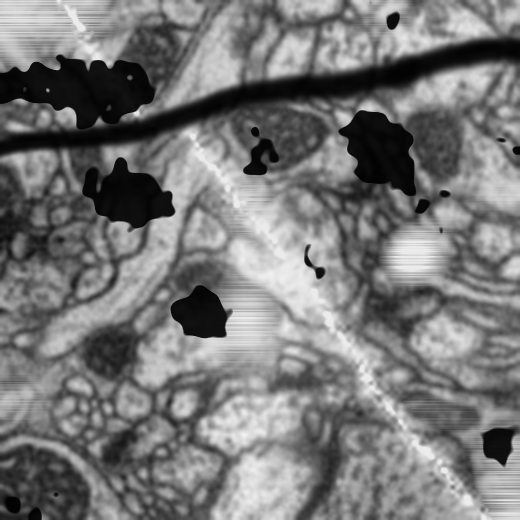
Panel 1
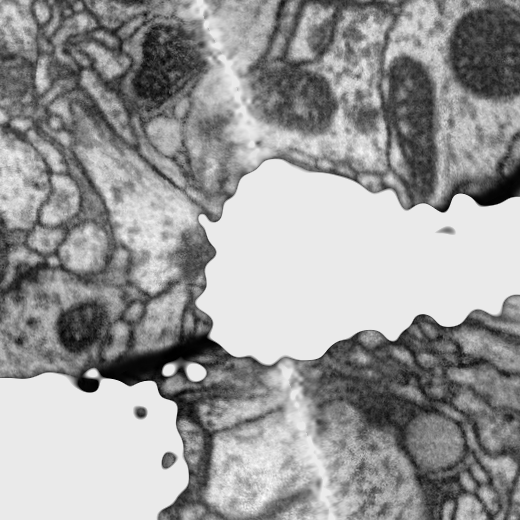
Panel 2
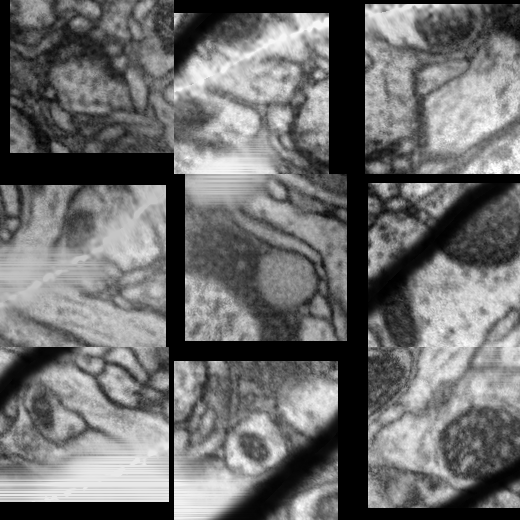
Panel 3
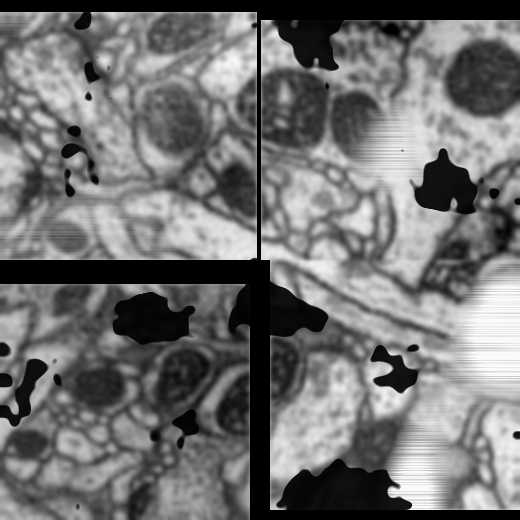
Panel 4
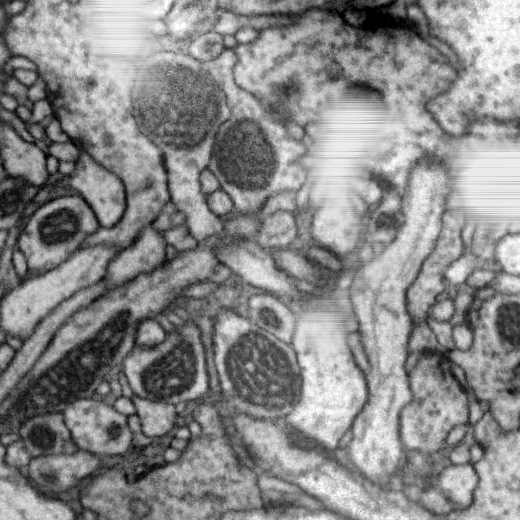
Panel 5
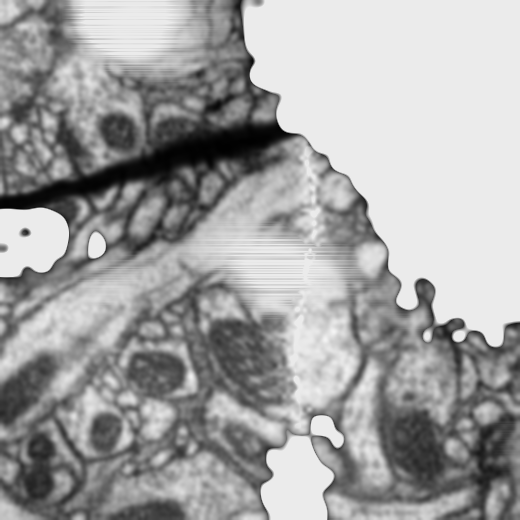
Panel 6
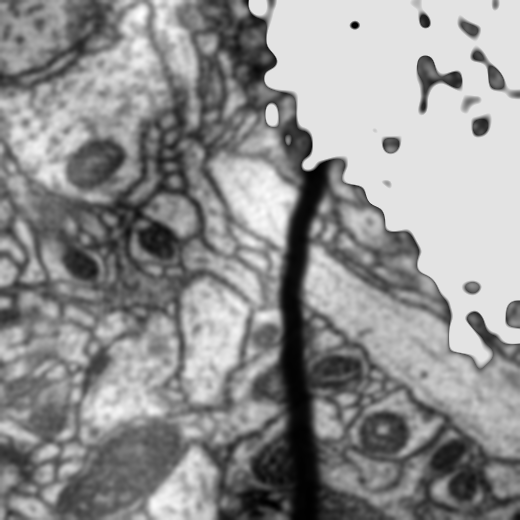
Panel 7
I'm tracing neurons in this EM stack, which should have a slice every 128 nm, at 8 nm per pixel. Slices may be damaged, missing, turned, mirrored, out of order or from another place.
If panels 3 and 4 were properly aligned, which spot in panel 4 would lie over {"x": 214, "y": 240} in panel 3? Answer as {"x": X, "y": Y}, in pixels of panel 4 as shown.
{"x": 389, "y": 430}

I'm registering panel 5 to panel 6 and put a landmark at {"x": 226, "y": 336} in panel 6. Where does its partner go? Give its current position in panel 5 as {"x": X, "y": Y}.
{"x": 231, "y": 339}

